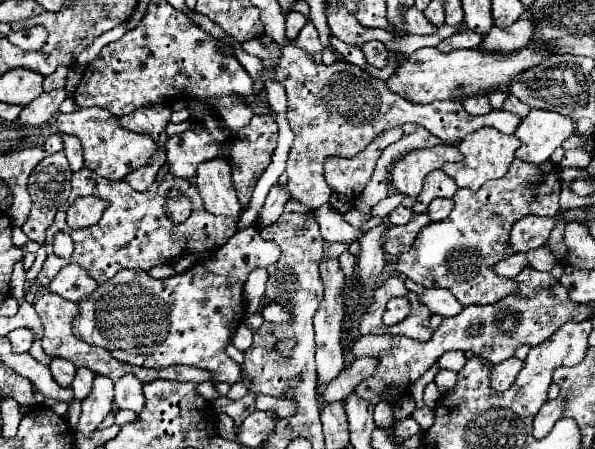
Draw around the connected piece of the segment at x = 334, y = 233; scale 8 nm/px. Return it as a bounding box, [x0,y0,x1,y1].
[313,203,361,243]

